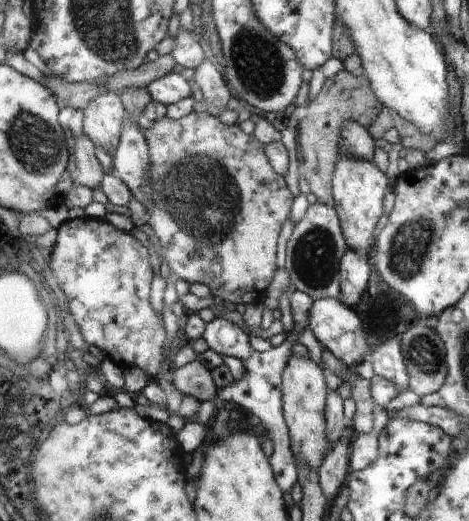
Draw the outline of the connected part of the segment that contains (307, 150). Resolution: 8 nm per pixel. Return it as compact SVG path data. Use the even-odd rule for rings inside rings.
M343 69L333 76L326 77L320 92L305 109L307 115L293 125L291 131L297 135L297 142L301 146L304 177L309 184L310 192L315 194L318 202L333 206L334 171L341 156L342 128L351 120L355 120L369 130L369 126L381 114L383 107L382 101L375 96L365 75L354 76Z

